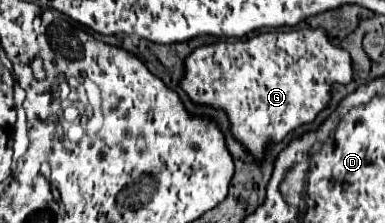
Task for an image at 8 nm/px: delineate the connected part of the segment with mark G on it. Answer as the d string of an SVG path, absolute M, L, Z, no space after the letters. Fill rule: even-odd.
M293 29L289 33L259 33L247 41L219 41L195 49L185 61L185 77L181 87L195 103L209 103L225 109L231 119L233 137L241 141L257 159L261 159L265 141L271 139L273 143L279 143L299 125L311 123L329 103L331 83L349 83L351 73L349 53L333 45L323 29Z

